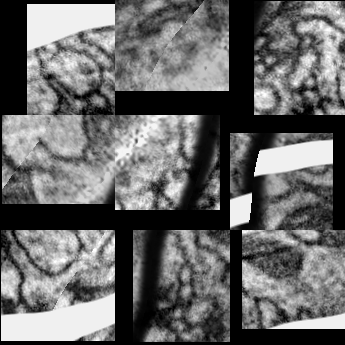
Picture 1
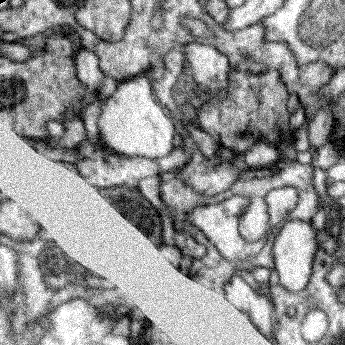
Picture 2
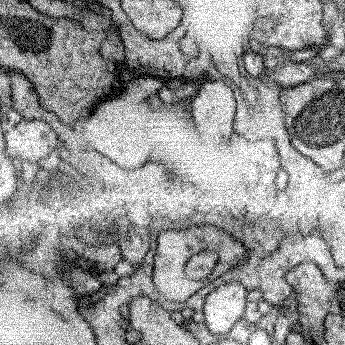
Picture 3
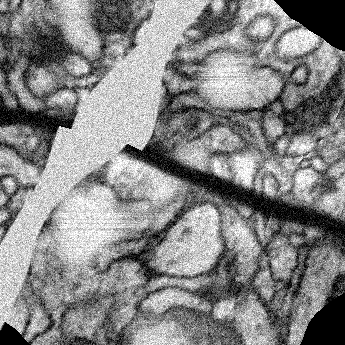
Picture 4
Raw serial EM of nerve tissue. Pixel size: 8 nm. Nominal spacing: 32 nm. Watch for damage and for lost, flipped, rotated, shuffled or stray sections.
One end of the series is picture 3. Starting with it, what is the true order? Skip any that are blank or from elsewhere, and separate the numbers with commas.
3, 1, 2, 4

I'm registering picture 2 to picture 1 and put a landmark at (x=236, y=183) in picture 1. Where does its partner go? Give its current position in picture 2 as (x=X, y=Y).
(x=182, y=30)

